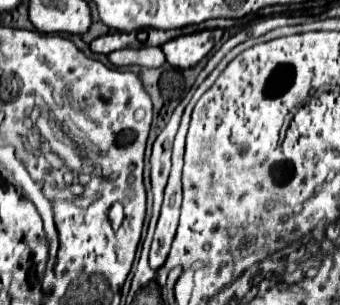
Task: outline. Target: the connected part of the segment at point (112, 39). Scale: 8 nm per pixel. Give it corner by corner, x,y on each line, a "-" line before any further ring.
108,33
108,35
102,35
98,39
94,39
90,43
90,49
92,53
112,53
112,51
118,51
118,49
124,49
128,47
128,35
126,33

